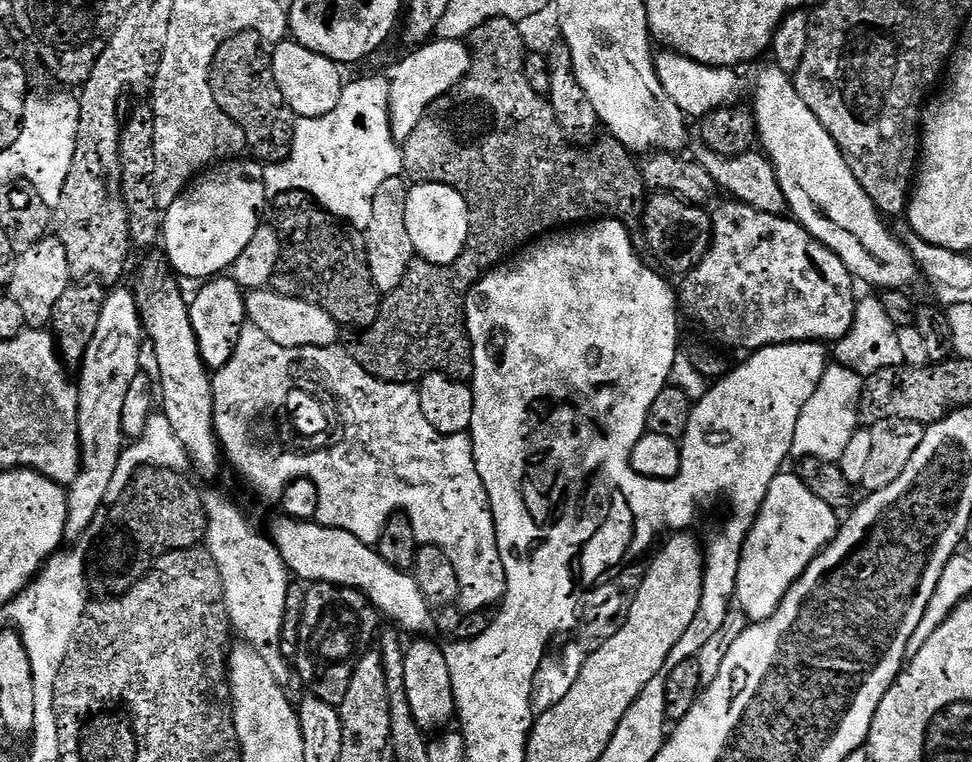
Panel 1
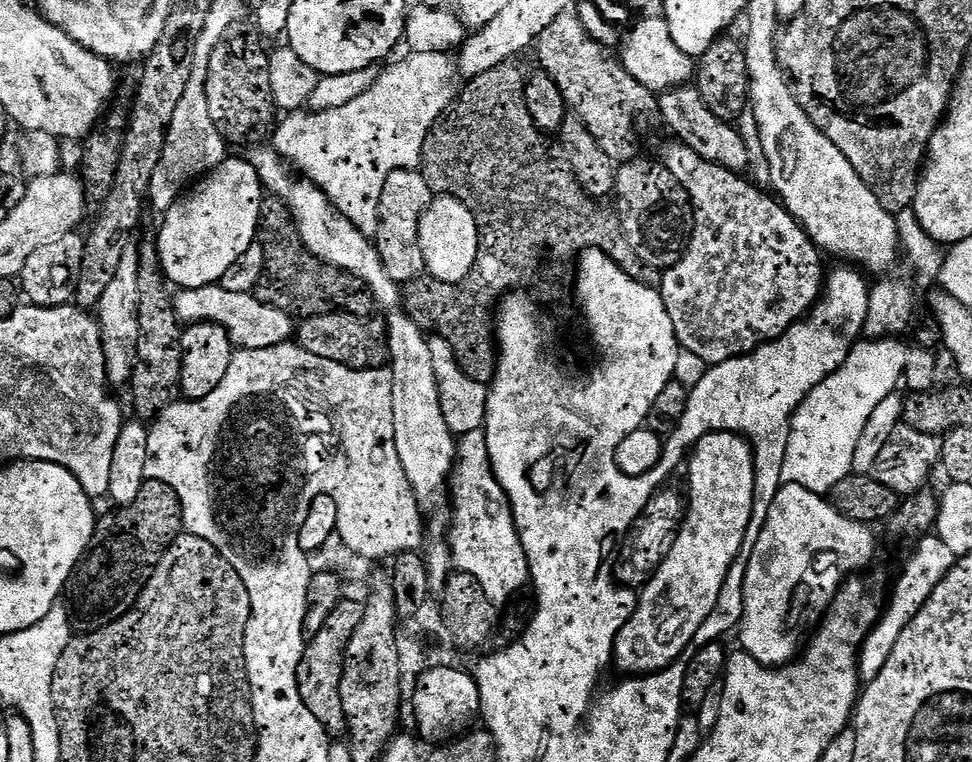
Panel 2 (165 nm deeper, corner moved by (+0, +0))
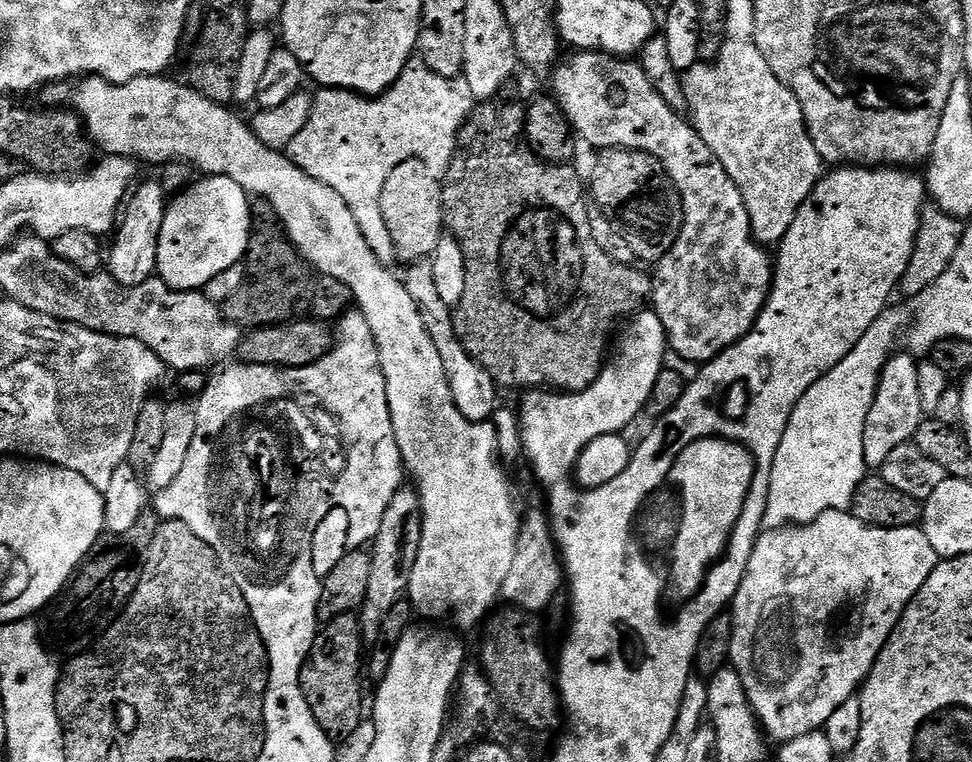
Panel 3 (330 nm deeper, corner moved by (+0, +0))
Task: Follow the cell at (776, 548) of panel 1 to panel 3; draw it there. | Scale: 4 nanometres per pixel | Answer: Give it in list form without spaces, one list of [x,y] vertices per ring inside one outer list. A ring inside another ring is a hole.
[[[848,510],[827,512],[809,524],[761,531],[756,539],[754,554],[750,554],[750,566],[746,578],[742,578],[742,586],[738,586],[738,594],[730,605],[730,615],[734,626],[730,664],[740,676],[750,706],[755,710],[756,719],[759,720],[761,729],[769,741],[777,740],[777,745],[783,746],[794,738],[802,738],[802,734],[821,731],[830,718],[830,714],[834,714],[834,710],[838,710],[842,702],[857,695],[864,679],[870,674],[878,654],[884,649],[890,634],[898,626],[906,606],[910,606],[914,594],[922,590],[926,578],[930,578],[937,563],[936,551],[934,546],[930,546],[930,538],[926,538],[923,527],[876,528],[872,524],[863,524]]]

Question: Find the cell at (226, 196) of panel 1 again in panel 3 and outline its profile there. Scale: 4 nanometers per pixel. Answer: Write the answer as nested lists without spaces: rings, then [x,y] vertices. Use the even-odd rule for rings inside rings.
[[[204,176],[198,180],[169,199],[168,209],[162,218],[162,234],[158,238],[155,275],[166,286],[179,292],[203,290],[214,278],[218,278],[218,274],[222,274],[222,270],[230,270],[230,266],[241,263],[248,250],[248,237],[252,235],[254,215],[248,205],[249,193],[238,186],[234,178]]]

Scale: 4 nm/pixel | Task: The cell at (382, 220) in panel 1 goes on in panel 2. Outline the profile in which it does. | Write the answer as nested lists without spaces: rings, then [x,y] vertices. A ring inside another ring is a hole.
[[[415,168],[396,169],[390,173],[382,189],[380,211],[376,224],[374,243],[386,272],[393,282],[407,286],[411,280],[419,280],[425,275],[422,246],[418,230],[422,222],[422,214],[432,204],[434,193],[426,182],[423,171]]]

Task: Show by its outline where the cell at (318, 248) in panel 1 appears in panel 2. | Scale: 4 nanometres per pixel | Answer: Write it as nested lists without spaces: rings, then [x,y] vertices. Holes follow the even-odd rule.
[[[268,198],[260,206],[258,242],[264,251],[264,273],[254,295],[293,318],[345,312],[365,318],[373,315],[374,301],[367,284],[334,264],[326,264],[302,242],[292,211],[282,200]]]

